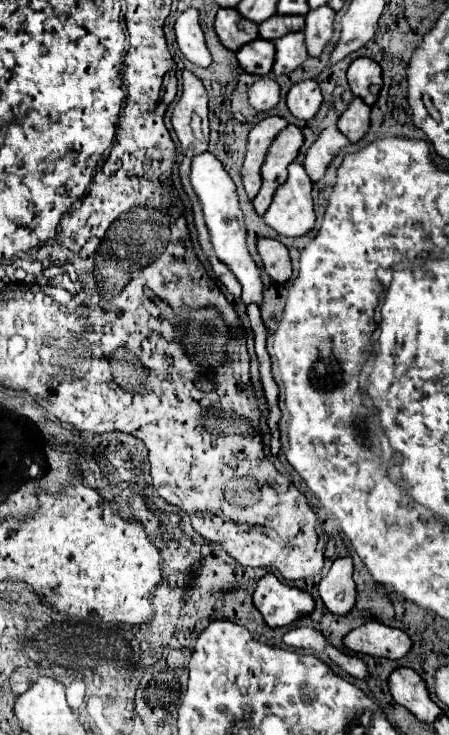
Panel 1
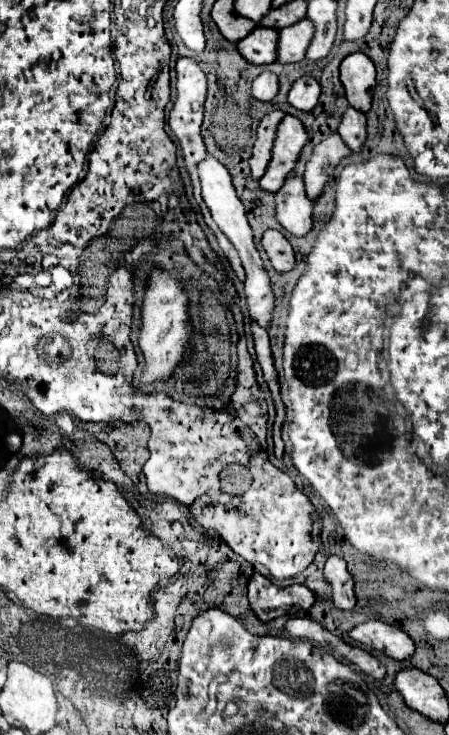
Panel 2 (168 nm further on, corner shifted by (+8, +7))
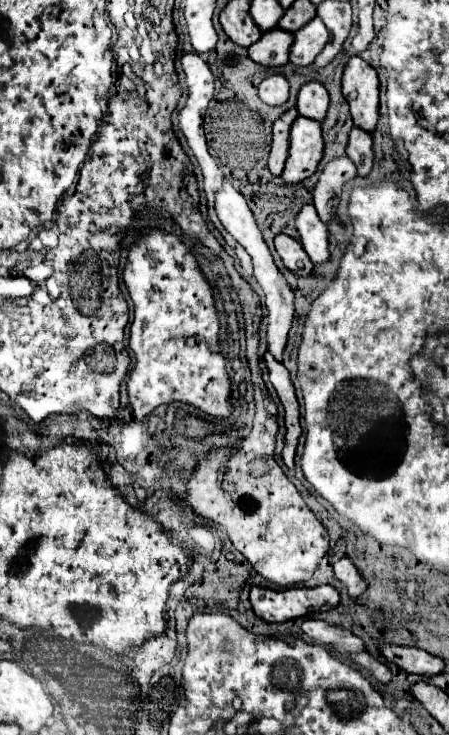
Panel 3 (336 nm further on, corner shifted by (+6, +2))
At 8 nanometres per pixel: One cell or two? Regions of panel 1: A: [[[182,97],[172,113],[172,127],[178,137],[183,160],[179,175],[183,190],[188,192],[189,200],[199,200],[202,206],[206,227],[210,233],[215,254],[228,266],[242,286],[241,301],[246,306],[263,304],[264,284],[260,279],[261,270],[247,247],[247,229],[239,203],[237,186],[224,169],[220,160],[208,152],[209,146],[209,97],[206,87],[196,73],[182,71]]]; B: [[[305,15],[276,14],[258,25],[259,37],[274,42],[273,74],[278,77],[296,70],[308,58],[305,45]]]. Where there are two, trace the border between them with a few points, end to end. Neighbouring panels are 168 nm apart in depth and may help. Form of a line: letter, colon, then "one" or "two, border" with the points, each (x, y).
A: two, border (206, 151), (197, 154), (190, 162), (188, 177), (198, 199)
B: two, border (303, 31), (291, 31), (280, 36), (274, 42)

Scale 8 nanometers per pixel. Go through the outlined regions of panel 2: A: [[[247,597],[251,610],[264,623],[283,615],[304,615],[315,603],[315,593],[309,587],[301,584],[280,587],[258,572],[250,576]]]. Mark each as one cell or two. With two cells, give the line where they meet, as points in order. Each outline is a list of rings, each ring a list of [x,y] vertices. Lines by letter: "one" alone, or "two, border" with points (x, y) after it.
A: one

